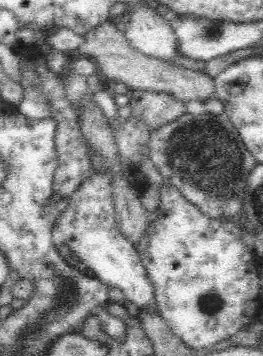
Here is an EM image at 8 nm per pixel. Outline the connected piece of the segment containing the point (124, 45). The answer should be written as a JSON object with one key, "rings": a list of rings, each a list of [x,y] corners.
{"rings":[[[111,22],[102,23],[84,35],[84,43],[72,56],[86,56],[97,62],[102,73],[113,83],[123,83],[132,91],[165,92],[187,105],[191,101],[204,104],[215,97],[214,78],[204,72],[191,71],[160,59],[154,59],[133,48]]]}

